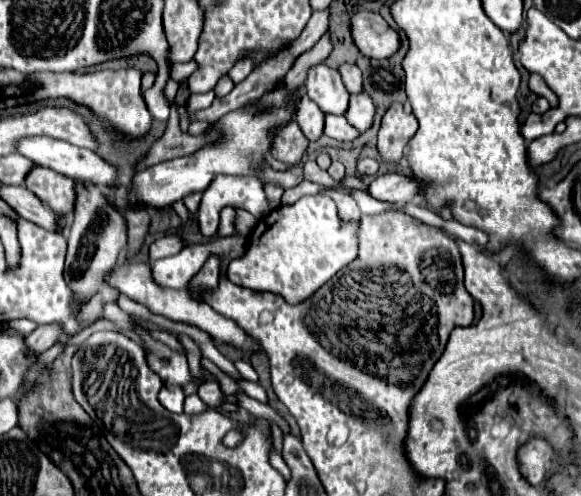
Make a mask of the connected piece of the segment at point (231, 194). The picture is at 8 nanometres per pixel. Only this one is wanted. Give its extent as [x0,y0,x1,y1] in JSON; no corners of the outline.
[198,176,270,236]

